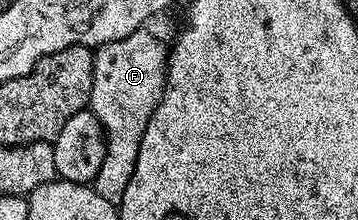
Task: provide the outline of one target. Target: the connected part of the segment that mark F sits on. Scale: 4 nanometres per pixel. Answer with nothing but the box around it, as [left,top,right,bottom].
[88,30,167,201]

